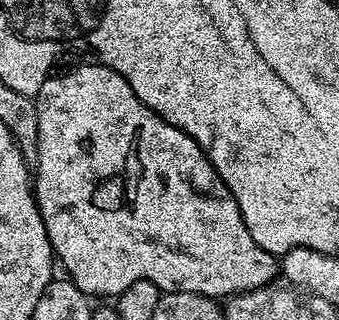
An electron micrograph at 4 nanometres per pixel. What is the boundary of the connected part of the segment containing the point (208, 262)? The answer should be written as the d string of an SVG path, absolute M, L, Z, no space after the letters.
M101 62L94 64L79 63L76 70L51 75L36 90L36 107L38 110L38 163L32 176L34 197L38 199L38 209L42 215L44 226L48 230L50 245L57 263L66 267L65 275L74 285L91 298L110 296L116 298L132 282L147 280L163 292L191 292L211 298L229 298L239 292L251 292L271 283L279 275L279 261L270 252L256 246L252 234L248 234L248 226L244 226L244 218L240 214L240 206L236 206L236 198L224 186L220 174L212 166L210 159L200 150L200 146L181 128L164 122L128 86L128 82L116 70L107 68Z

